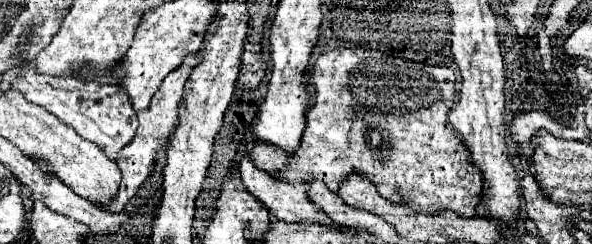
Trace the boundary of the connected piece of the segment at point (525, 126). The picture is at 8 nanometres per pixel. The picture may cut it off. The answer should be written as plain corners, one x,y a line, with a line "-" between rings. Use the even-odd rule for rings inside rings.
539,110
539,112
527,112
527,114
521,114
513,120
511,124
511,134
513,134
513,140
515,142
527,142
531,140
531,136
541,130
541,128
547,128
553,124
553,118

